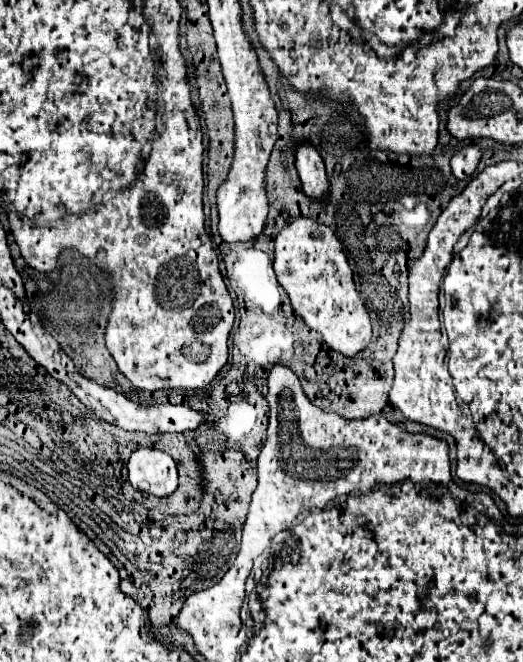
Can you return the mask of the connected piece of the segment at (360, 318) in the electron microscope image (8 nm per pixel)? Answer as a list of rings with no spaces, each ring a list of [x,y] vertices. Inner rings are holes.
[[[304,217],[284,227],[276,237],[274,271],[294,311],[300,313],[334,351],[354,357],[368,345],[372,337],[370,315],[356,291],[344,247],[330,227]]]

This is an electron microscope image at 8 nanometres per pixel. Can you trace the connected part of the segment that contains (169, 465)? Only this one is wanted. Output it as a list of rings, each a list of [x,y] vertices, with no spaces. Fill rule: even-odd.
[[[136,449],[128,459],[128,481],[136,491],[166,497],[178,487],[174,459],[158,449]]]

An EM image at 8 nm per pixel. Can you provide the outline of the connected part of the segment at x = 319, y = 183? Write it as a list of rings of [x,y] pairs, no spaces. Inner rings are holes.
[[[310,143],[296,145],[296,169],[302,181],[302,189],[308,197],[324,199],[328,193],[328,177],[320,153]]]

